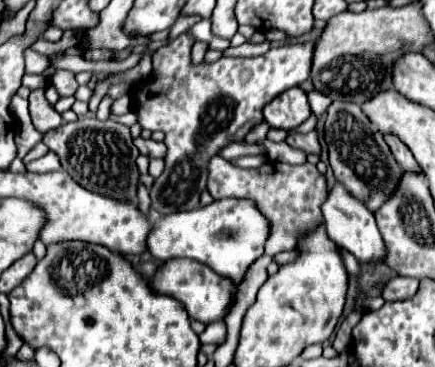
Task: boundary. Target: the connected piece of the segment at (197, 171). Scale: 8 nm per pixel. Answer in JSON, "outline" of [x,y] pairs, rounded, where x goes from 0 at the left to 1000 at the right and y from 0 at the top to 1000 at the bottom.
{"outline":[[[423,84],[414,90],[391,123],[363,134],[349,150],[354,193],[340,221],[326,221],[303,243],[308,270],[308,302],[317,313],[317,341],[329,354],[372,357],[377,395],[382,395],[382,428],[377,428],[377,471],[354,488],[345,510],[345,569],[368,586],[391,586],[405,575],[437,575],[455,564],[460,526],[474,515],[478,493],[478,439],[501,422],[501,411],[538,384],[561,384],[566,362],[607,330],[602,297],[611,281],[621,281],[630,264],[639,264],[648,248],[690,232],[708,215],[713,183],[717,183],[717,144],[722,117],[694,117],[694,123],[653,123],[621,134],[616,144],[598,155],[506,155],[497,172],[441,172],[439,134],[446,123],[444,101]]]}

